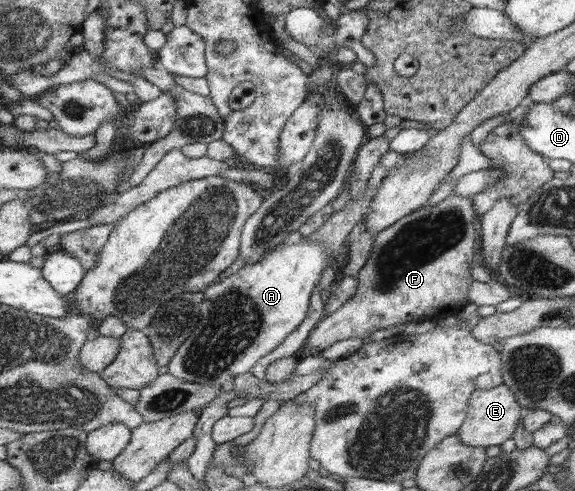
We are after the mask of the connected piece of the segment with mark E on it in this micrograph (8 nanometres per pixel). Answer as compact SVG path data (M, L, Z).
M504 383L490 390L476 390L469 398L468 416L464 424L458 429L458 439L466 446L482 447L486 449L491 446L500 446L508 439L512 439L517 431L518 420L520 420L520 402L516 394Z

